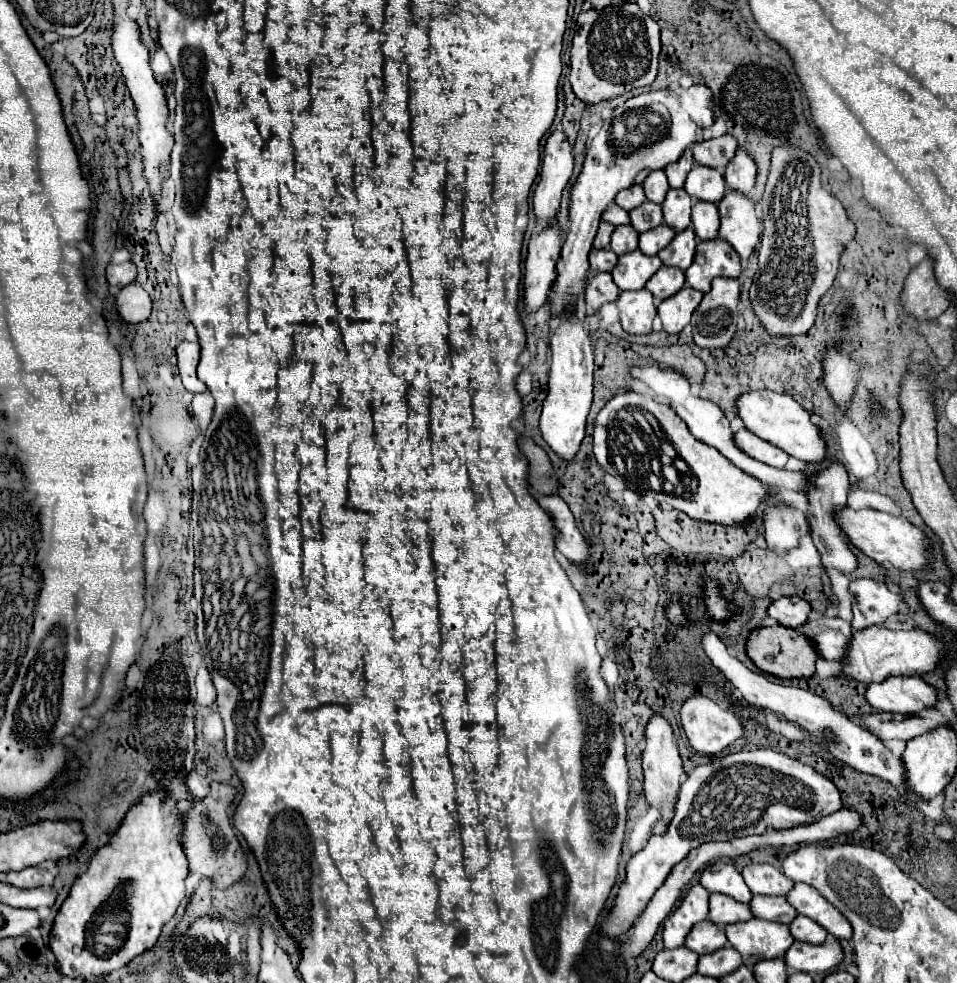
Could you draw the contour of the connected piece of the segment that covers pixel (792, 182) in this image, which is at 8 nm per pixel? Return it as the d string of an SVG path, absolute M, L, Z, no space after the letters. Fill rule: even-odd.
M777 145L761 199L763 237L759 247L759 273L753 277L749 299L763 329L773 337L805 333L817 315L817 301L831 287L839 253L855 235L839 199L821 185L821 167L813 155L799 147Z

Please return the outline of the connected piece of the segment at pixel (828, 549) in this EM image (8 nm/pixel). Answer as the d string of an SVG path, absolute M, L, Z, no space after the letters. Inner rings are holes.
M831 461L829 467L821 469L819 473L815 473L811 477L809 489L807 489L807 501L809 501L809 509L807 509L807 523L811 529L811 537L813 543L817 547L817 551L821 553L823 559L823 567L825 569L837 569L839 573L853 573L857 567L857 559L849 549L847 539L841 535L839 525L833 521L833 513L835 509L847 505L847 489L849 489L849 479L847 479L847 471L843 467L841 461Z

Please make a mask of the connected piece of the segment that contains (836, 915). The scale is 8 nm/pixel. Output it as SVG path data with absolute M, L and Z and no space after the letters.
M795 883L793 889L787 893L787 899L797 909L797 913L811 917L821 927L825 927L837 939L851 939L853 931L843 913L839 913L819 891L815 891L807 883Z

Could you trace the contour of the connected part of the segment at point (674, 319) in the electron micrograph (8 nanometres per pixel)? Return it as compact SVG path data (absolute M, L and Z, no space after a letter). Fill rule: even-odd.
M683 287L679 293L675 293L671 299L665 299L659 303L657 313L663 321L663 329L667 333L679 333L689 321L697 305L701 303L703 293L691 287Z

